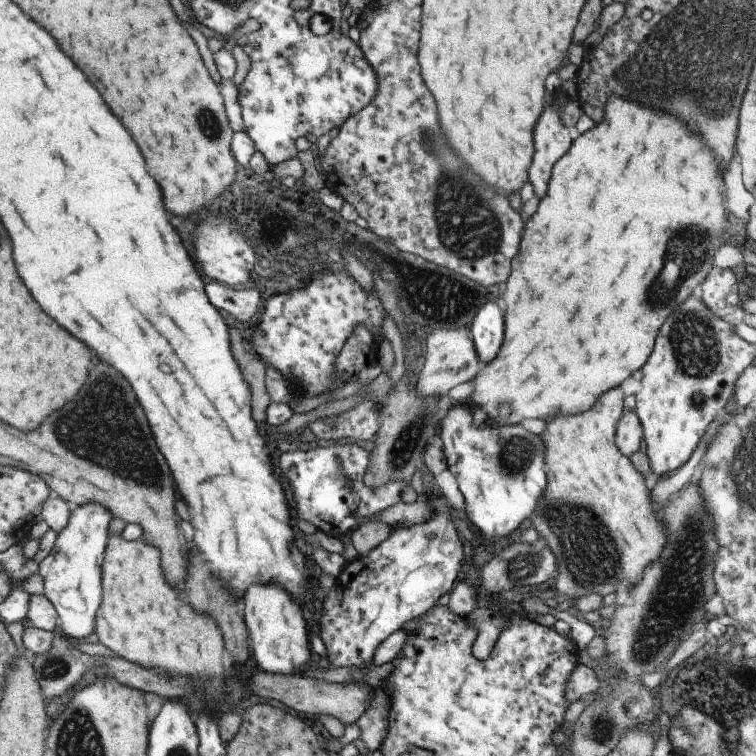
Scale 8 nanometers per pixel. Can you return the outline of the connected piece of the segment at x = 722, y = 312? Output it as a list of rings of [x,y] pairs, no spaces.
[[[711,266],[701,281],[701,302],[715,316],[723,318],[741,306],[737,296],[737,280],[730,268]]]

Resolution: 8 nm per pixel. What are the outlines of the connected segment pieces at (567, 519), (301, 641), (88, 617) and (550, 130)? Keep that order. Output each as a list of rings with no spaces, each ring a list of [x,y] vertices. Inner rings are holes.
[[[615,386],[615,388],[607,390],[605,394],[601,394],[601,396],[595,400],[593,408],[585,410],[583,414],[575,414],[575,416],[561,416],[561,414],[559,414],[557,418],[551,418],[551,420],[547,422],[545,432],[541,434],[541,438],[543,438],[543,442],[545,442],[545,446],[547,446],[547,450],[543,452],[545,490],[543,490],[539,502],[537,502],[535,512],[529,516],[529,519],[531,520],[531,526],[533,526],[537,534],[547,542],[547,546],[549,546],[549,550],[551,550],[551,554],[553,554],[555,558],[557,577],[553,578],[552,588],[557,598],[561,596],[561,598],[577,600],[577,598],[587,596],[587,594],[599,594],[599,596],[602,597],[607,596],[607,594],[613,594],[613,592],[615,593],[617,584],[619,584],[621,580],[625,580],[629,586],[637,584],[637,582],[641,580],[641,576],[643,576],[643,570],[645,570],[649,564],[657,562],[657,558],[659,558],[659,554],[661,554],[661,550],[665,548],[665,542],[667,542],[667,534],[665,534],[665,530],[661,530],[659,511],[655,512],[655,510],[651,508],[651,496],[649,496],[650,481],[646,481],[643,476],[631,466],[628,456],[623,456],[623,454],[615,448],[614,432],[617,421],[622,413],[624,395],[622,388]]]
[[[255,586],[243,598],[243,622],[249,632],[249,648],[259,670],[267,674],[291,676],[305,670],[309,664],[309,640],[307,628],[299,614],[299,608],[289,602],[289,596],[273,586]]]
[[[99,504],[71,507],[65,528],[57,533],[49,554],[39,562],[37,573],[43,582],[43,595],[57,613],[57,629],[70,640],[87,640],[93,632],[95,610],[101,600],[100,566],[108,539],[111,514]]]
[[[555,102],[555,106],[545,108],[539,116],[535,128],[533,128],[533,158],[529,166],[529,184],[537,198],[545,196],[547,182],[549,182],[549,170],[555,164],[557,158],[561,158],[572,142],[566,127],[559,122],[559,106],[565,104]]]

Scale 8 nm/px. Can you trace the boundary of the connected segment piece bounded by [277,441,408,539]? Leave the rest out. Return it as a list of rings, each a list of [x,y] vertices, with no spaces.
[[[329,441],[308,448],[285,450],[279,456],[277,466],[289,480],[297,516],[311,523],[323,534],[339,539],[347,532],[354,533],[361,520],[375,520],[375,514],[400,502],[401,490],[408,482],[389,480],[377,488],[367,488],[363,484],[367,458],[369,453],[351,442],[341,444],[339,441]]]

